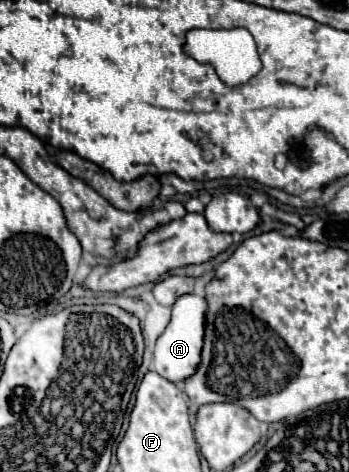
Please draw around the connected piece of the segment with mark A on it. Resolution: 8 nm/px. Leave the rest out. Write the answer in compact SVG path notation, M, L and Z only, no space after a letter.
M196 294L180 296L172 306L172 318L162 336L156 340L152 370L170 382L180 382L200 364L200 350L204 344L204 298Z

